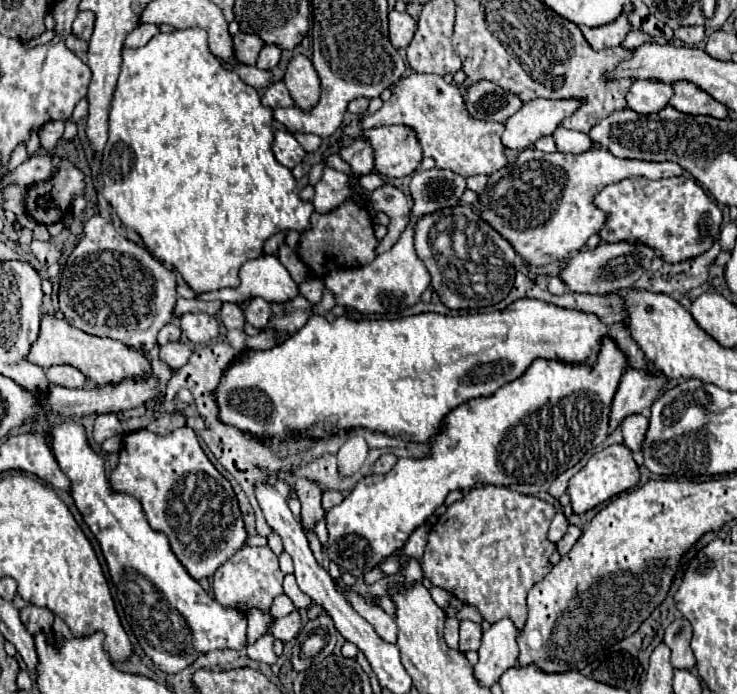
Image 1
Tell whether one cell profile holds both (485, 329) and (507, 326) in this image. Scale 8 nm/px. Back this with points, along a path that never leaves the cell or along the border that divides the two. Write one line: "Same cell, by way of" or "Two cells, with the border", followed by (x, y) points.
Same cell, by way of (496, 327)

